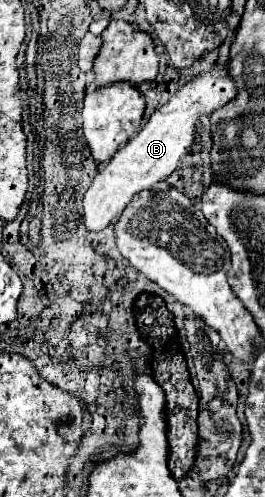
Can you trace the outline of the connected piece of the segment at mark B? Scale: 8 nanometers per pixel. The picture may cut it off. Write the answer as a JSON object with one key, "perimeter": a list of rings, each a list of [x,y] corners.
{"perimeter":[[[214,66],[210,72],[200,74],[192,82],[184,84],[168,104],[158,108],[146,126],[126,144],[122,146],[114,158],[96,174],[92,184],[88,186],[84,194],[84,224],[90,232],[104,230],[116,216],[122,214],[130,198],[146,188],[152,188],[152,184],[166,180],[182,156],[190,152],[190,146],[194,142],[194,128],[196,122],[200,122],[202,114],[210,114],[212,110],[226,104],[226,100],[234,98],[234,82],[226,76],[226,66]]]}

